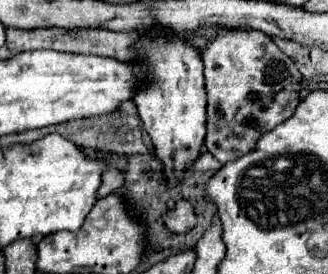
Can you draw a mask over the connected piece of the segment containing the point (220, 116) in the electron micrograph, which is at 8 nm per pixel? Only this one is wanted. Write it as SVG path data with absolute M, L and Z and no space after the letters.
M220 28L202 52L208 92L206 150L222 164L256 148L262 134L288 120L300 104L302 74L296 64L258 30Z

